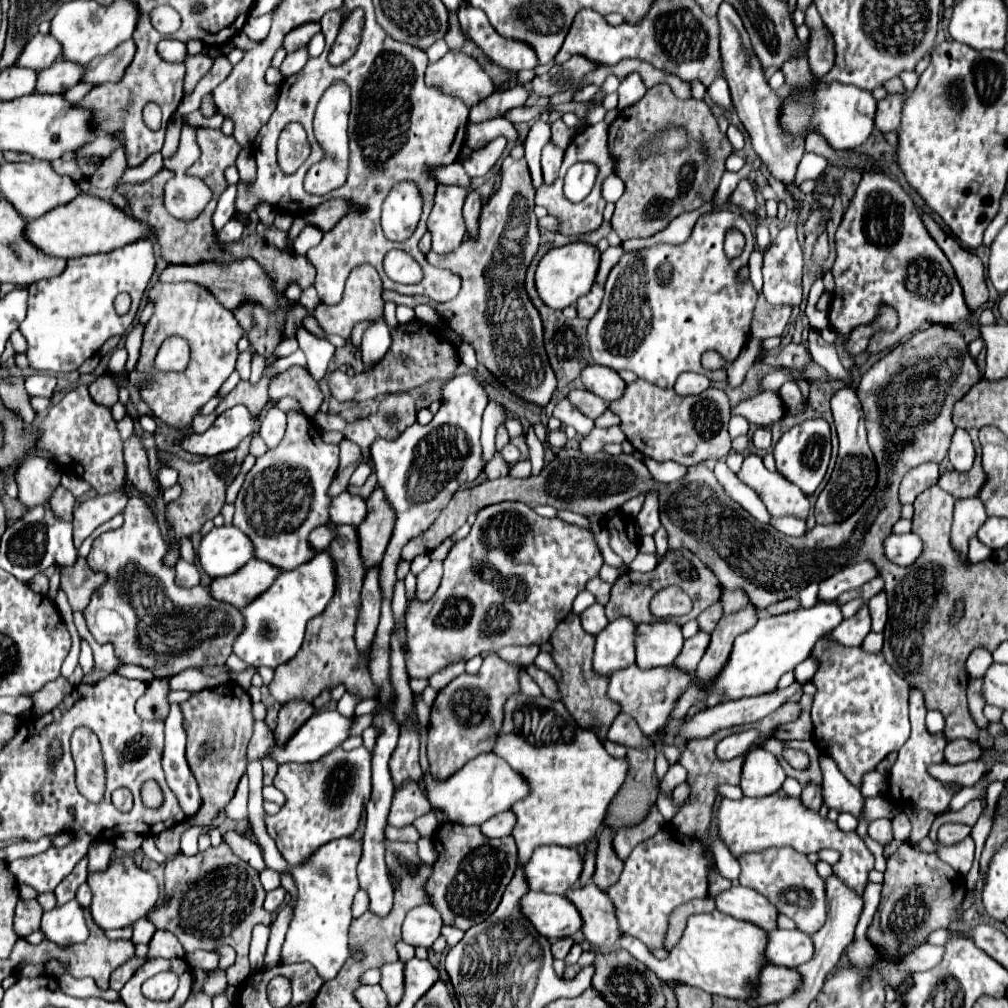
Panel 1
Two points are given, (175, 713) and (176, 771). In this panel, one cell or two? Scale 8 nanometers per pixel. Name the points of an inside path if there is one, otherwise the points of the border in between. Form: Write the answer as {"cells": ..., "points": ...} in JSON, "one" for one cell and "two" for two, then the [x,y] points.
{"cells":"one","points":[[179,744]]}

